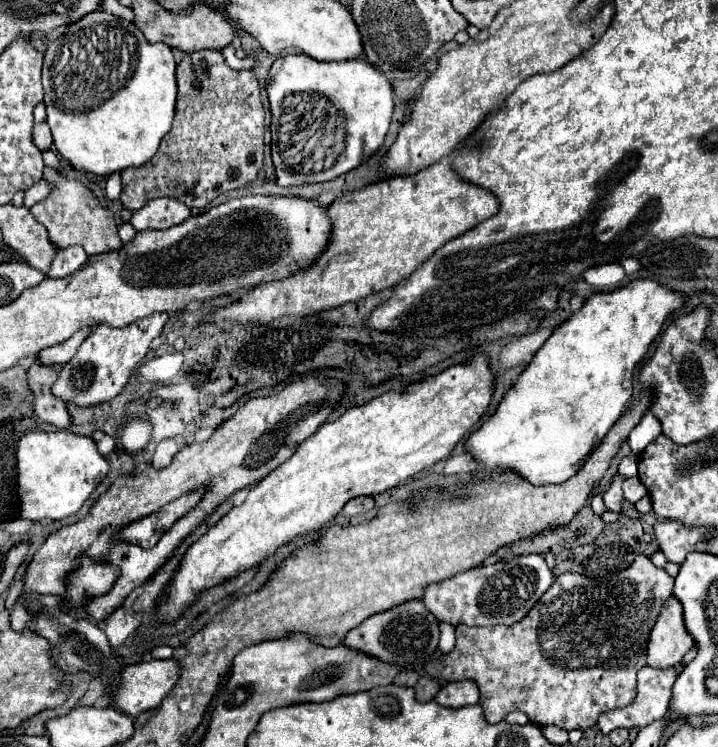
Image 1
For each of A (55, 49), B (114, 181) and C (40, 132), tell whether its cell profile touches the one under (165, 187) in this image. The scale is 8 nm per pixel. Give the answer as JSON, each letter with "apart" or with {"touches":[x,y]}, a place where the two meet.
{"A":{"touches":[170,128]},"B":{"touches":[121,185]},"C":"apart"}

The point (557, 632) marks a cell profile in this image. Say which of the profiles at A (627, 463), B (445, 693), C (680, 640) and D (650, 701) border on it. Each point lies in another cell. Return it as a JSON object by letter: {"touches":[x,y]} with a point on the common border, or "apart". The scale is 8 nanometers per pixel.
{"A":"apart","B":{"touches":[473,682]},"C":{"touches":[652,628]},"D":{"touches":[625,703]}}

